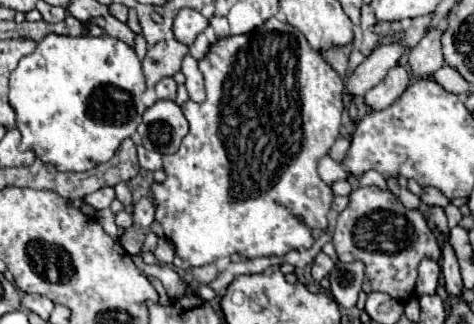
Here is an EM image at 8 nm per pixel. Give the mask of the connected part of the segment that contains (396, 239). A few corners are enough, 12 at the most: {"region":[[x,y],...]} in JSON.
{"region":[[352,190],[332,242],[364,262],[364,292],[414,294],[440,258],[422,212],[390,190]]}

